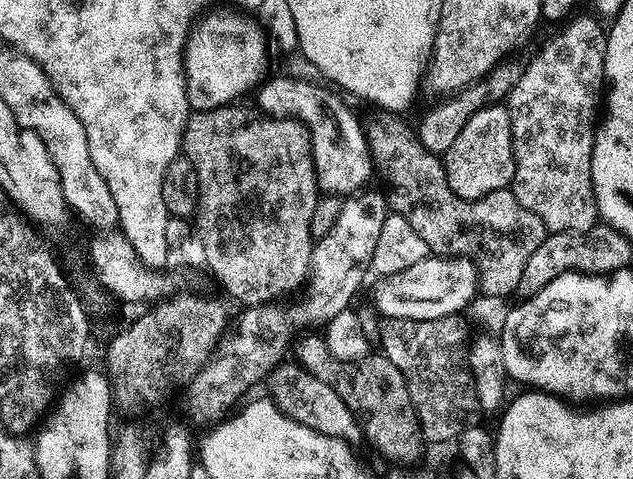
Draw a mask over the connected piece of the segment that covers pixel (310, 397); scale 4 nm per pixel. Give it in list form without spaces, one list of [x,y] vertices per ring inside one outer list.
[[[290,362],[277,366],[269,376],[269,384],[271,383],[269,395],[279,406],[279,410],[284,411],[293,421],[317,433],[334,439],[343,439],[352,445],[358,445],[359,442],[362,444],[365,439],[362,426],[351,414],[345,401],[341,401],[341,397],[337,397],[337,393],[329,385],[325,385],[325,381],[313,377],[313,373],[299,366],[298,362]]]

